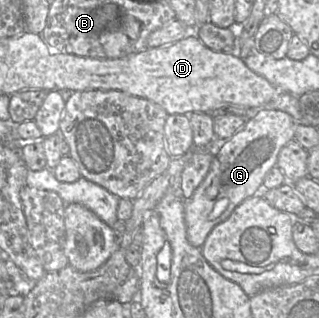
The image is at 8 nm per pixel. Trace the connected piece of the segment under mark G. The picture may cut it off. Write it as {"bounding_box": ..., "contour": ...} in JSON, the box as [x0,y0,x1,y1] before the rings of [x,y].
{"bounding_box":[184,109,295,248],"contour":[[[259,109],[257,114],[247,119],[243,128],[230,139],[217,140],[215,138],[207,148],[195,148],[210,150],[214,158],[204,180],[192,196],[185,200],[184,218],[187,239],[191,245],[201,248],[210,231],[217,224],[225,221],[242,201],[262,192],[264,177],[272,167],[276,166],[280,150],[294,139],[295,126],[294,118],[283,111]]]}

